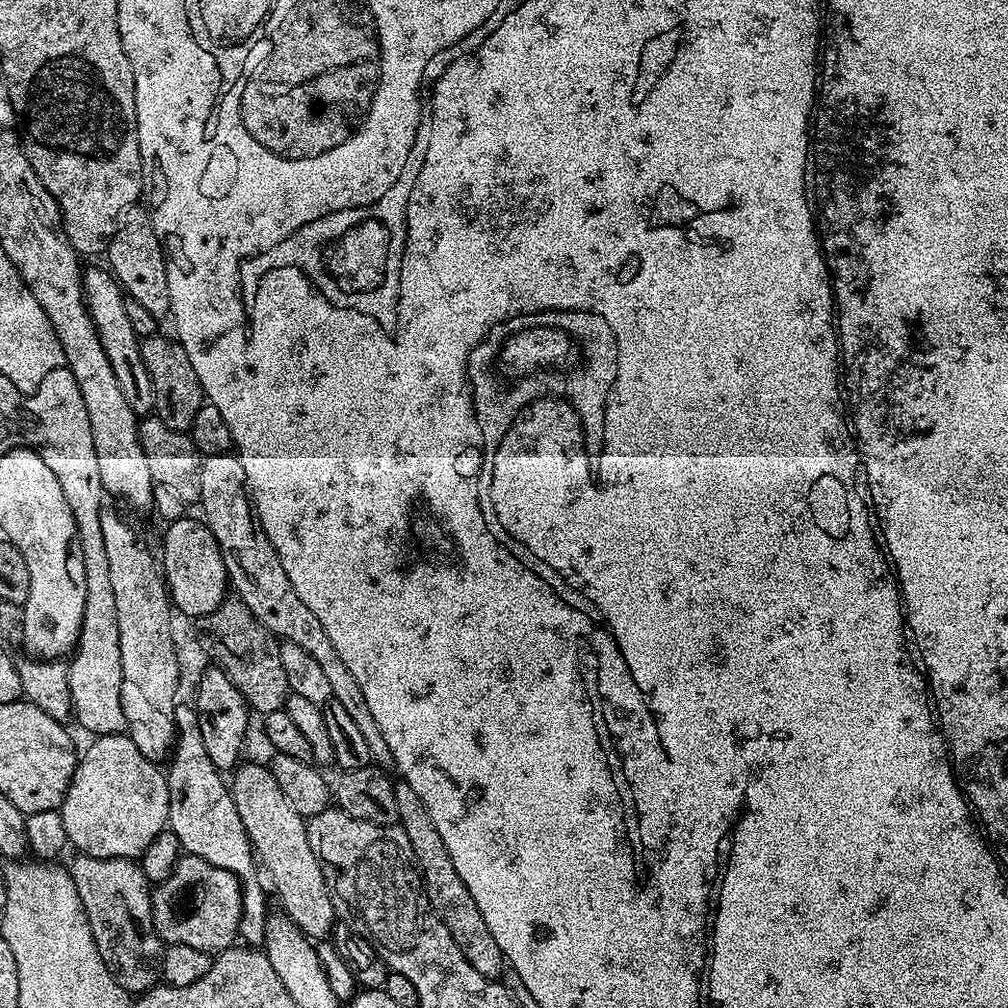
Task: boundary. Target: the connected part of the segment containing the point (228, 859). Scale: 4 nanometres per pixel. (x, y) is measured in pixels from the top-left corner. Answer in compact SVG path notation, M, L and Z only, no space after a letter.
M195 707L179 709L176 717L176 731L176 742L170 763L167 765L169 768L166 768L168 828L174 834L178 834L180 847L187 855L202 858L214 866L222 866L240 877L240 887L243 888L244 893L242 894L239 939L248 946L263 945L270 915L268 896L264 893L265 881L258 871L258 857L246 834L246 826L242 826L238 806L234 806L229 781L223 780L220 777L223 776L221 769L216 768L214 762L210 762L210 753L202 742L202 730L198 726Z

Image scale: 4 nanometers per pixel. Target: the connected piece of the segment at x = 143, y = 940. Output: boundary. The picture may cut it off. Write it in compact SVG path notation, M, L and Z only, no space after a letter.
M83 854L73 855L70 871L74 878L74 886L78 886L78 898L82 898L82 906L86 910L86 918L90 922L90 930L96 939L98 954L102 954L102 962L112 971L112 977L130 994L143 994L161 983L162 958L166 947L156 932L154 914L152 913L153 885L146 878L136 860L126 858L94 858Z

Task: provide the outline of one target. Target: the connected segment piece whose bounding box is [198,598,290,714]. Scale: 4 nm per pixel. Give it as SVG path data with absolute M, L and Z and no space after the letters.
M226 598L210 614L199 617L200 636L208 647L208 652L213 656L215 663L223 668L238 690L248 702L248 707L253 713L267 714L284 708L288 703L290 689L286 670L282 670L280 657L280 644L277 637L273 636L258 618L239 598Z

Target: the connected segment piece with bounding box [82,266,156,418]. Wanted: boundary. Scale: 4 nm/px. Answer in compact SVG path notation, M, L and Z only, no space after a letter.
M107 267L83 269L84 302L96 327L96 332L102 342L102 350L106 350L106 358L110 358L110 366L114 366L114 378L122 386L122 394L126 394L126 402L134 410L138 418L147 418L153 415L156 399L154 386L146 366L142 362L140 353L141 337L137 336L134 326L130 326L130 318L126 315L126 295L123 288Z

